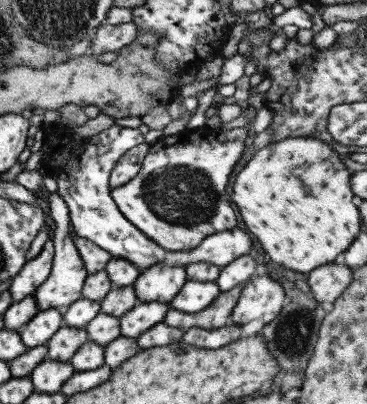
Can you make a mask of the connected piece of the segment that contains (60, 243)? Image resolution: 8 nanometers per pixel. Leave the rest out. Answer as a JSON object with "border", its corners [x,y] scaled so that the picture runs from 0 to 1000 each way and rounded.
{"border":[[[131,475],[128,507],[134,510],[134,535],[139,547],[150,554],[144,567],[144,587],[139,597],[147,616],[142,636],[142,661],[134,683],[95,715],[90,723],[90,740],[95,740],[95,760],[104,770],[123,770],[123,765],[166,765],[172,767],[199,748],[223,735],[221,718],[232,696],[234,673],[215,636],[210,614],[191,592],[196,577],[188,574],[191,545],[185,537],[185,520],[155,475]]]}

